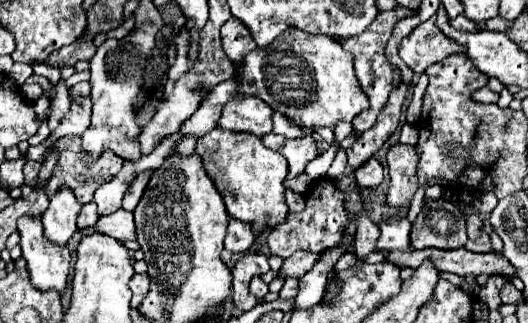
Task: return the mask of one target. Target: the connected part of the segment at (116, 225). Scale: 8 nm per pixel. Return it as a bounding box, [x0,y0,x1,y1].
[79,211,135,241]

